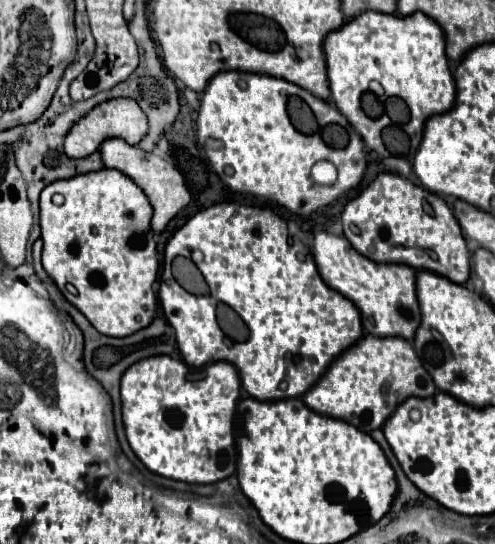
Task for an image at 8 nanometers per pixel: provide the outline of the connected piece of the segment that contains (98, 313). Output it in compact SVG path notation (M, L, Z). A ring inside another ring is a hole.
M97 170L79 174L69 180L49 184L41 192L41 238L43 238L43 266L57 282L63 296L79 308L85 318L105 336L125 338L141 328L147 328L157 312L157 294L153 284L157 280L159 260L155 238L151 234L153 206L143 190L119 170ZM61 194L63 204L53 204L53 196ZM67 284L77 288L77 296L67 290Z

